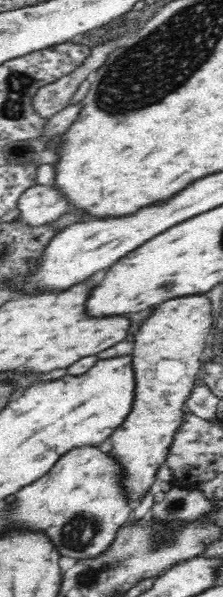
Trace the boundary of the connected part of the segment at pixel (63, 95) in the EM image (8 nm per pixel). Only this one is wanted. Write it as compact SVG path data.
M108 41L105 45L93 47L92 55L78 69L64 75L55 83L40 87L32 98L34 111L47 120L50 116L68 107L68 101L76 93L82 81L92 77L94 71L106 62L116 45L117 41Z

